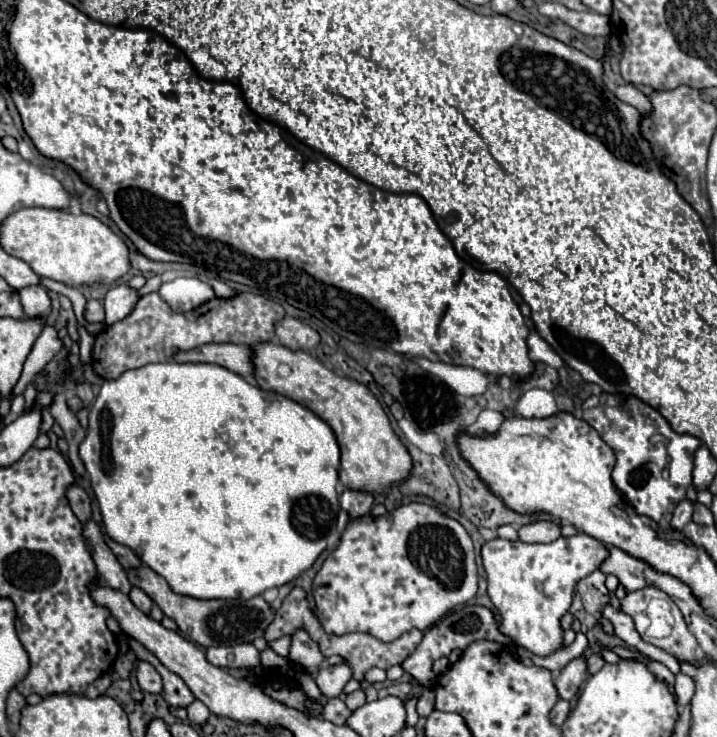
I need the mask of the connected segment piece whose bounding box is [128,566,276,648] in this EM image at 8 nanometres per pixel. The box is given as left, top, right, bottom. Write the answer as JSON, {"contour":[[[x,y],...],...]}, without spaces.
{"contour":[[[148,566],[130,570],[128,578],[132,586],[144,590],[160,606],[160,610],[178,624],[182,634],[186,634],[192,642],[196,642],[202,648],[254,642],[256,638],[264,636],[266,628],[272,624],[276,616],[272,606],[262,596],[254,596],[250,600],[198,600],[198,598],[174,594],[168,582]]]}

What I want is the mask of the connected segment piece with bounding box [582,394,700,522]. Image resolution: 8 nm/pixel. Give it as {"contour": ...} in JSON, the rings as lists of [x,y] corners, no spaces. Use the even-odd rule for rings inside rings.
{"contour":[[[624,394],[590,396],[582,406],[582,418],[592,424],[592,428],[600,432],[600,438],[614,450],[616,466],[612,470],[612,482],[622,500],[630,504],[636,514],[660,522],[666,512],[672,512],[676,504],[686,498],[686,490],[692,484],[694,452],[700,448],[698,438],[676,434],[658,410]],[[654,434],[664,436],[664,440],[652,442],[650,436]],[[664,468],[668,468],[668,480],[662,476]],[[674,484],[680,486],[676,488]]]}

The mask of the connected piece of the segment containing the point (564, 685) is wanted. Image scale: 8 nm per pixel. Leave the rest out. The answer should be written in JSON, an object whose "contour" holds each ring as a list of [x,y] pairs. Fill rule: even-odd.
{"contour":[[[578,656],[568,666],[564,666],[564,670],[560,672],[560,678],[556,682],[558,696],[564,700],[572,700],[578,694],[586,678],[588,678],[588,664],[582,656]]]}

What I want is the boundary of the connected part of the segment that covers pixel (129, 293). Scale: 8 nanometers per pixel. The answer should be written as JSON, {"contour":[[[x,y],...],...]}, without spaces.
{"contour":[[[126,284],[110,288],[104,298],[104,312],[106,312],[108,326],[126,318],[132,312],[136,300],[138,300],[138,292]]]}

